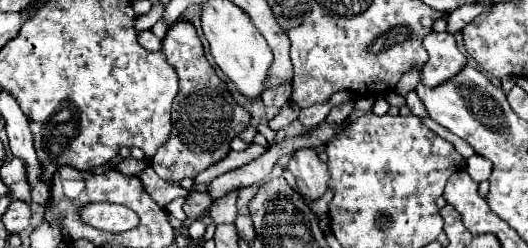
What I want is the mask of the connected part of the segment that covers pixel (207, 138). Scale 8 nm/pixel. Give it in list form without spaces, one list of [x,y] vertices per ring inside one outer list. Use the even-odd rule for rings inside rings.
[[[179,21],[169,27],[163,37],[163,53],[179,77],[179,93],[173,101],[171,137],[165,147],[157,149],[151,167],[161,179],[181,181],[185,177],[195,177],[199,169],[207,169],[221,161],[231,151],[229,141],[249,125],[251,115],[233,101],[227,85],[209,65],[203,43],[189,21]]]

